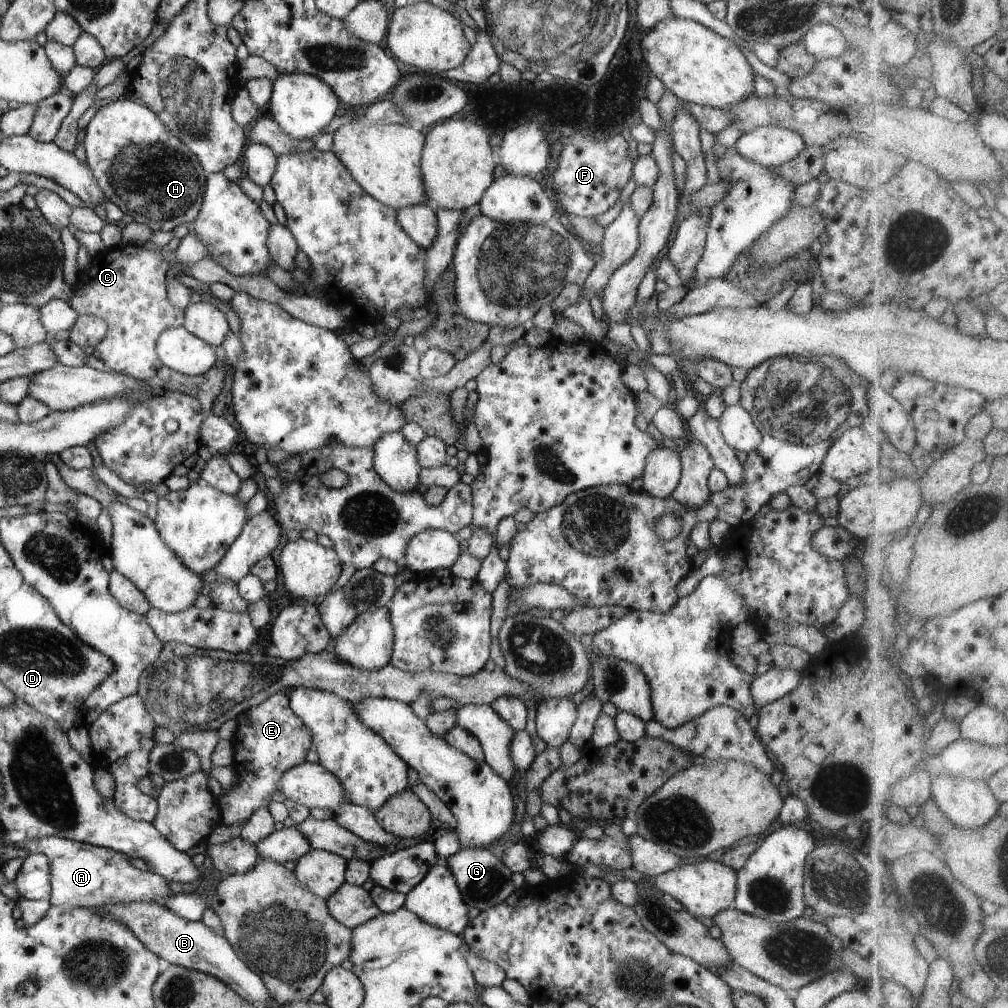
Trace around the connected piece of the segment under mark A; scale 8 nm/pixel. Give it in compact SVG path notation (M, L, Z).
M49 836L46 839L28 839L19 847L30 853L42 853L52 863L52 905L62 908L99 908L116 903L146 901L164 903L171 894L169 882L160 875L132 866L122 853L104 847L79 843L72 839Z

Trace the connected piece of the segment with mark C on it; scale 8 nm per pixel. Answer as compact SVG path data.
M142 245L104 248L91 256L91 263L79 272L79 281L75 284L68 304L80 315L92 315L104 320L108 332L104 340L94 347L93 354L102 360L107 368L128 375L136 380L155 382L158 370L163 364L157 355L157 340L161 332L183 325L185 314L171 303L167 293L166 277L170 273L170 264L159 251L144 249Z

